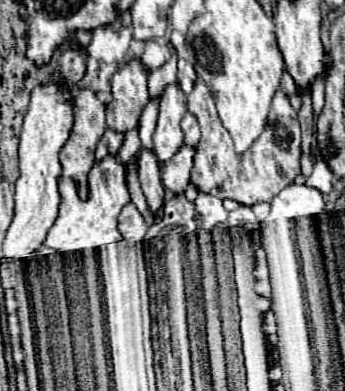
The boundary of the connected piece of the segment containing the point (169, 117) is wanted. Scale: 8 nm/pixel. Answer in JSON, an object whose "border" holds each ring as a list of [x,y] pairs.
{"border":[[[179,83],[167,85],[159,97],[159,121],[153,133],[155,143],[153,153],[161,163],[171,159],[183,145],[183,131],[179,123],[185,113],[187,113],[185,93],[181,91]]]}

